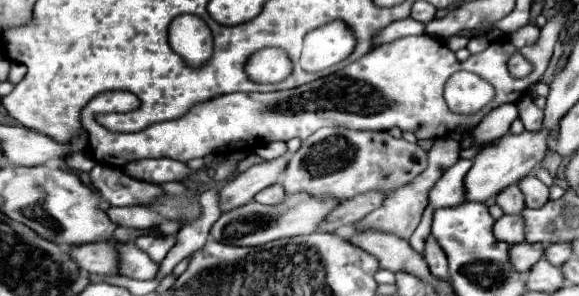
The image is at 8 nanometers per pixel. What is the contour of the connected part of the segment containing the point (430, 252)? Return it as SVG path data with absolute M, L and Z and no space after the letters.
M432 235L426 239L426 249L424 249L424 259L432 271L432 275L440 277L440 279L448 279L448 263L446 263L446 255L440 249L440 245L436 245L436 241L432 241Z

